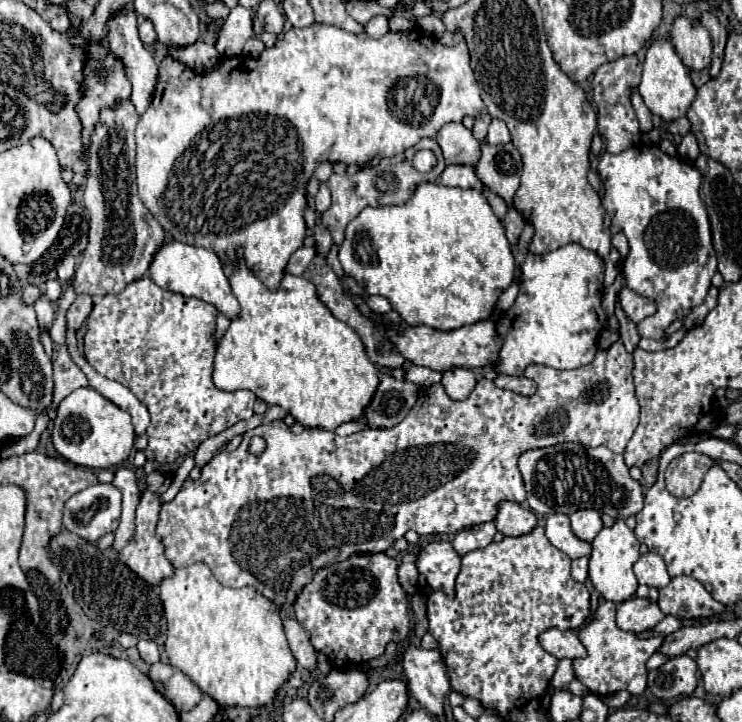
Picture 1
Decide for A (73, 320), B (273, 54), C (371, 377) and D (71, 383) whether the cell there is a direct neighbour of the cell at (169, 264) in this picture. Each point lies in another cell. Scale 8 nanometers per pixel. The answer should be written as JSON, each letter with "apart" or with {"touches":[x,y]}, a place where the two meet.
{"A":"apart","B":{"touches":[200,247]},"C":{"touches":[234,297]},"D":"apart"}

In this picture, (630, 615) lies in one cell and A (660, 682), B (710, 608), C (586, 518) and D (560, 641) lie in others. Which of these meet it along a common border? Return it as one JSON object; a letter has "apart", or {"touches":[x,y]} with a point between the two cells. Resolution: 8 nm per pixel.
{"A":"apart","B":{"touches":[660,609]},"C":"apart","D":"apart"}

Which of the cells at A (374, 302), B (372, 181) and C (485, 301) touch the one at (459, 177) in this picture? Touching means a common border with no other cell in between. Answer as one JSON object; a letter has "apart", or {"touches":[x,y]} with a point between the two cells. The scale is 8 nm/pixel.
{"A":"apart","B":{"touches":[441,173]},"C":{"touches":[459,187]}}

